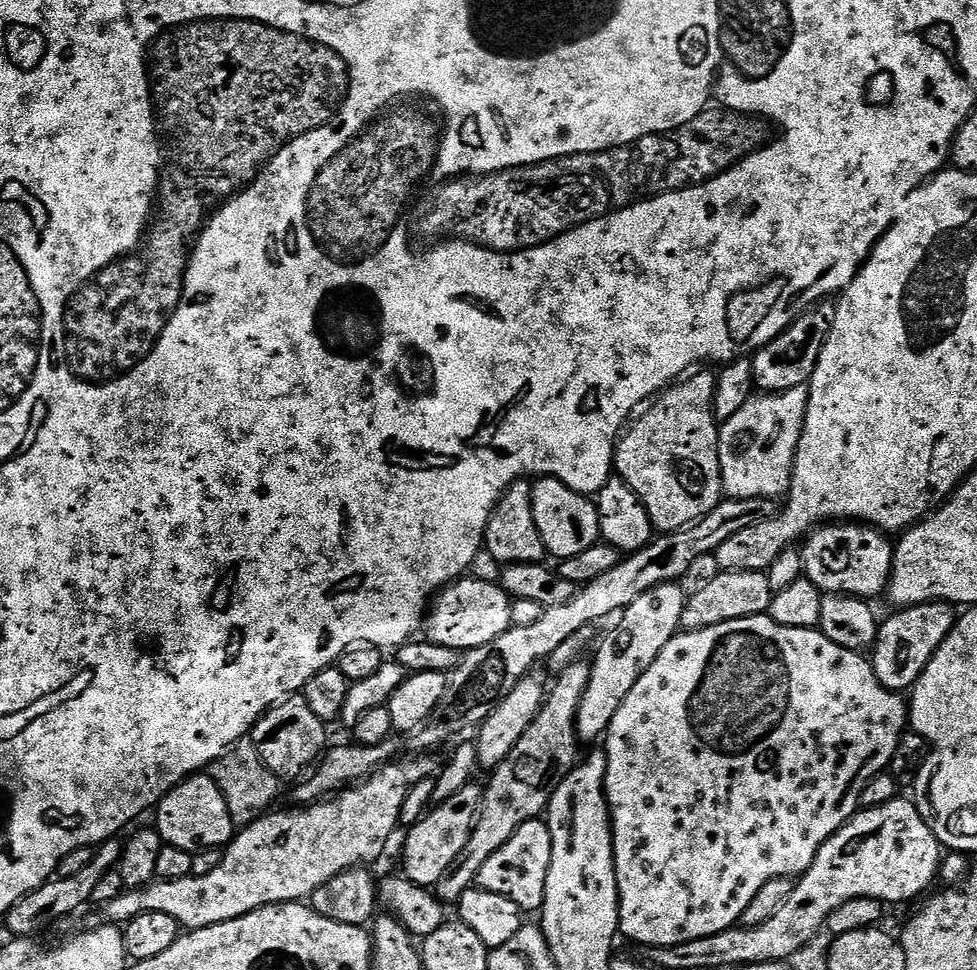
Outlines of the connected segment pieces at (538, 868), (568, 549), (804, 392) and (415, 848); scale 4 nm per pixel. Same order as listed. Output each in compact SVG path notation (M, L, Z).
M537 818L526 822L516 833L490 858L486 858L486 866L478 870L476 884L482 890L490 890L490 894L502 894L510 898L525 913L539 913L544 907L544 891L546 890L546 874L552 861L552 839L547 823Z
M551 478L537 479L532 484L532 509L534 526L538 526L538 534L542 534L545 553L549 557L556 556L557 561L574 558L574 554L582 554L582 550L590 550L590 546L601 543L595 503L562 482Z
M803 384L785 392L753 394L734 418L719 425L725 497L776 500L787 493L807 409L808 384Z
M479 783L467 784L458 790L452 798L435 805L420 817L420 821L407 829L404 840L404 869L405 880L429 890L435 889L436 884L450 870L454 858L462 854L463 847L470 838L472 828L476 825L476 817L480 814L480 797L482 788Z

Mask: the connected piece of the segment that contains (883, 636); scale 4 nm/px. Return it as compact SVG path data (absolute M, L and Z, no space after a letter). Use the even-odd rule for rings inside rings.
M937 602L915 604L913 608L902 608L893 613L888 621L880 624L880 633L870 649L870 659L878 682L894 692L903 693L911 689L926 670L930 658L955 626L958 612L953 605Z

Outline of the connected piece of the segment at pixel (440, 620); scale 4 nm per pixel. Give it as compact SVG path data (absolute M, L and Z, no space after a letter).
M461 578L453 580L446 588L441 588L431 601L426 612L426 619L422 625L426 634L426 640L442 647L455 648L463 654L469 648L486 646L486 642L494 642L494 638L502 638L512 627L512 597L507 596L500 588L499 583L480 581L473 578Z

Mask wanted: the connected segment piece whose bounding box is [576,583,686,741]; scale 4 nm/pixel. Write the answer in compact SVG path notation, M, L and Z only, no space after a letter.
M679 583L659 584L646 594L634 598L631 606L619 613L615 621L616 628L605 634L596 657L591 657L592 669L588 683L584 686L580 705L576 708L576 735L581 741L599 741L607 733L614 714L618 714L618 706L622 706L626 694L634 690L634 682L638 682L654 658L662 654L666 642L670 642L681 631L680 619L686 592L680 587Z

